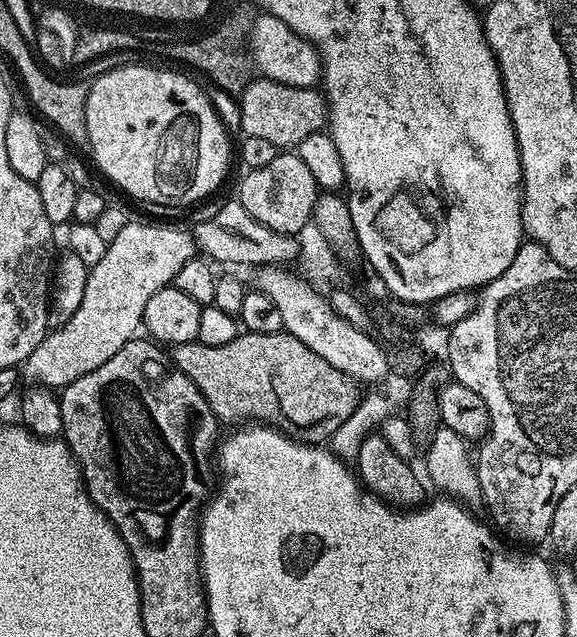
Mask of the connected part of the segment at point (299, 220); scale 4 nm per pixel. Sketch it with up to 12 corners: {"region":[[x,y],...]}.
{"region":[[293,151],[251,168],[239,204],[268,230],[298,236],[320,195]]}

